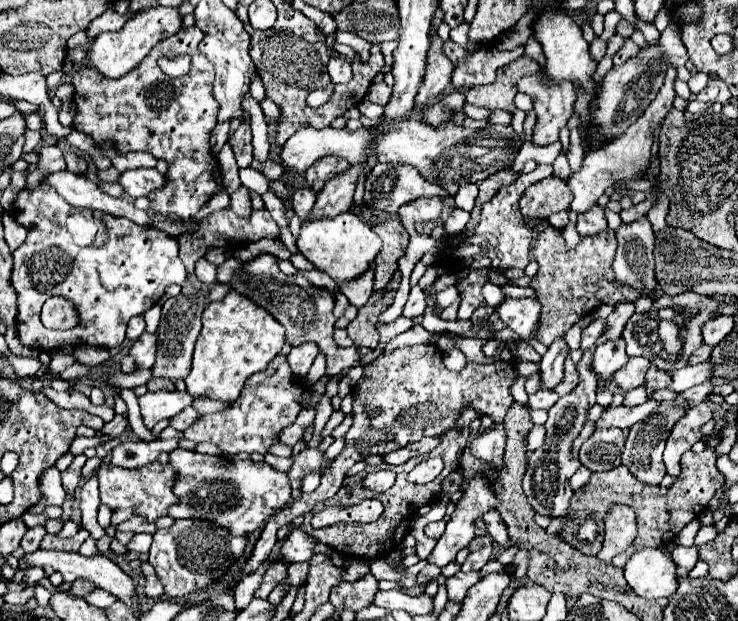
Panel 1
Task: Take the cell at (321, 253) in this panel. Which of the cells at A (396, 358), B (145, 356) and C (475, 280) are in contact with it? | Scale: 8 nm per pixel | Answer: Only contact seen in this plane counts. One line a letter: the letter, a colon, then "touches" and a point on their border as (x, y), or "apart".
A: apart
B: apart
C: apart

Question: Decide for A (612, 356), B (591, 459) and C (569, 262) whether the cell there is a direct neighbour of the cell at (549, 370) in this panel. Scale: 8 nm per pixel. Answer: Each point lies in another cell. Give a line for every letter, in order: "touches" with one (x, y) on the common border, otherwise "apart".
A: apart
B: apart
C: touches (554, 339)

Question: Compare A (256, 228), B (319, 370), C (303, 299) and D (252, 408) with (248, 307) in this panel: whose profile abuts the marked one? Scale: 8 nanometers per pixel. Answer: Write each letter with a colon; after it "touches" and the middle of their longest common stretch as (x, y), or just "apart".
A: apart
B: apart
C: touches (263, 309)
D: touches (252, 375)

